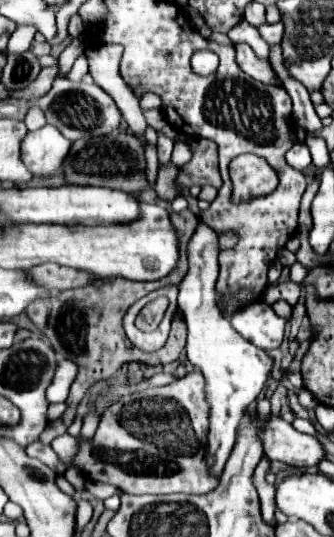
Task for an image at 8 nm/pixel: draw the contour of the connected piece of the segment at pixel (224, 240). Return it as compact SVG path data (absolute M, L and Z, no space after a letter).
M222 231L222 233L218 233L218 249L220 251L232 249L236 243L238 243L238 235L234 231Z

